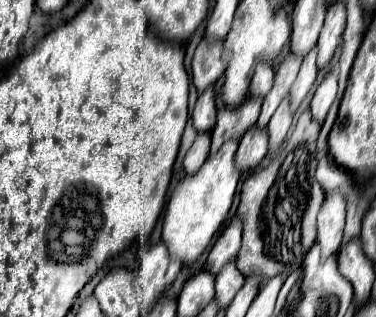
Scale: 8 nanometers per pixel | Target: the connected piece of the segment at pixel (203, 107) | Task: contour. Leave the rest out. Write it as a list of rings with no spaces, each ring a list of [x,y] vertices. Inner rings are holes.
[[[208,87],[196,101],[192,123],[198,133],[208,133],[216,125],[216,103],[214,103],[214,87]]]

